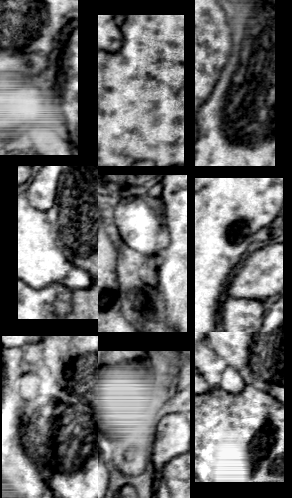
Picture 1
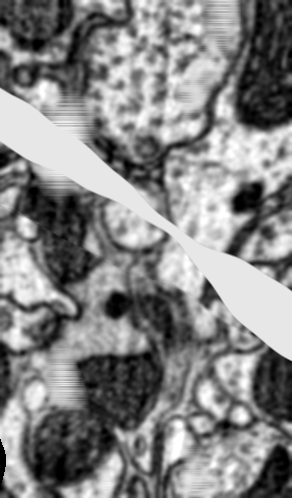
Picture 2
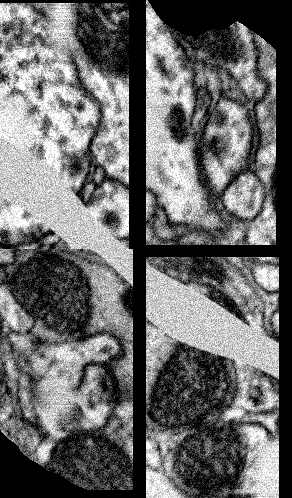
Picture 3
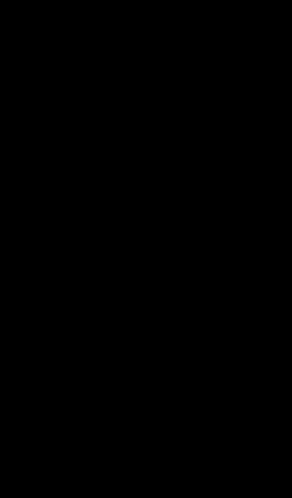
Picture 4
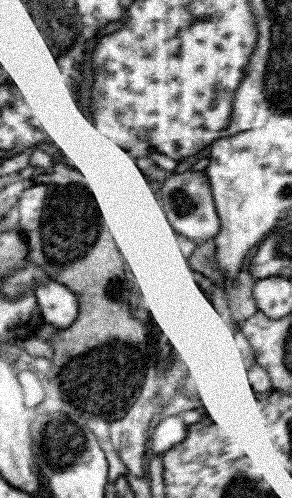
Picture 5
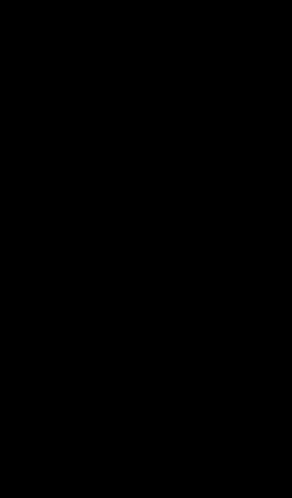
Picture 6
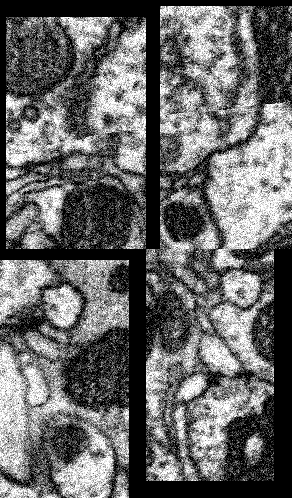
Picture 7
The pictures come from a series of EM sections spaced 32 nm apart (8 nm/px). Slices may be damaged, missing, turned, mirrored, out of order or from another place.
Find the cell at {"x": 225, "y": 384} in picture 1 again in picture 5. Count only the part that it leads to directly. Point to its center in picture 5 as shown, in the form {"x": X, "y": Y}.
{"x": 257, "y": 379}

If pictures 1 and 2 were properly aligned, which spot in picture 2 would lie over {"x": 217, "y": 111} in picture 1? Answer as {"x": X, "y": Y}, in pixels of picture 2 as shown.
{"x": 230, "y": 98}

